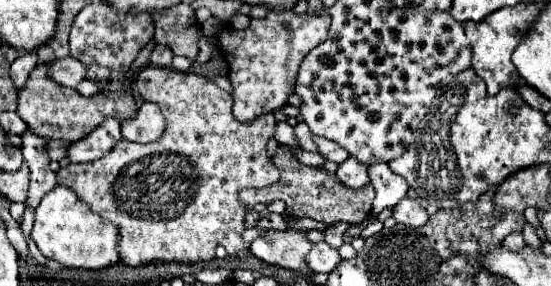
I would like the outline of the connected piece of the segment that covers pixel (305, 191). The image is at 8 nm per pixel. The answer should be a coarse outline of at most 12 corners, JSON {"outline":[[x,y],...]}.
{"outline":[[278,145],[278,183],[242,189],[244,207],[286,203],[284,219],[324,225],[370,215],[372,185],[348,189]]}

